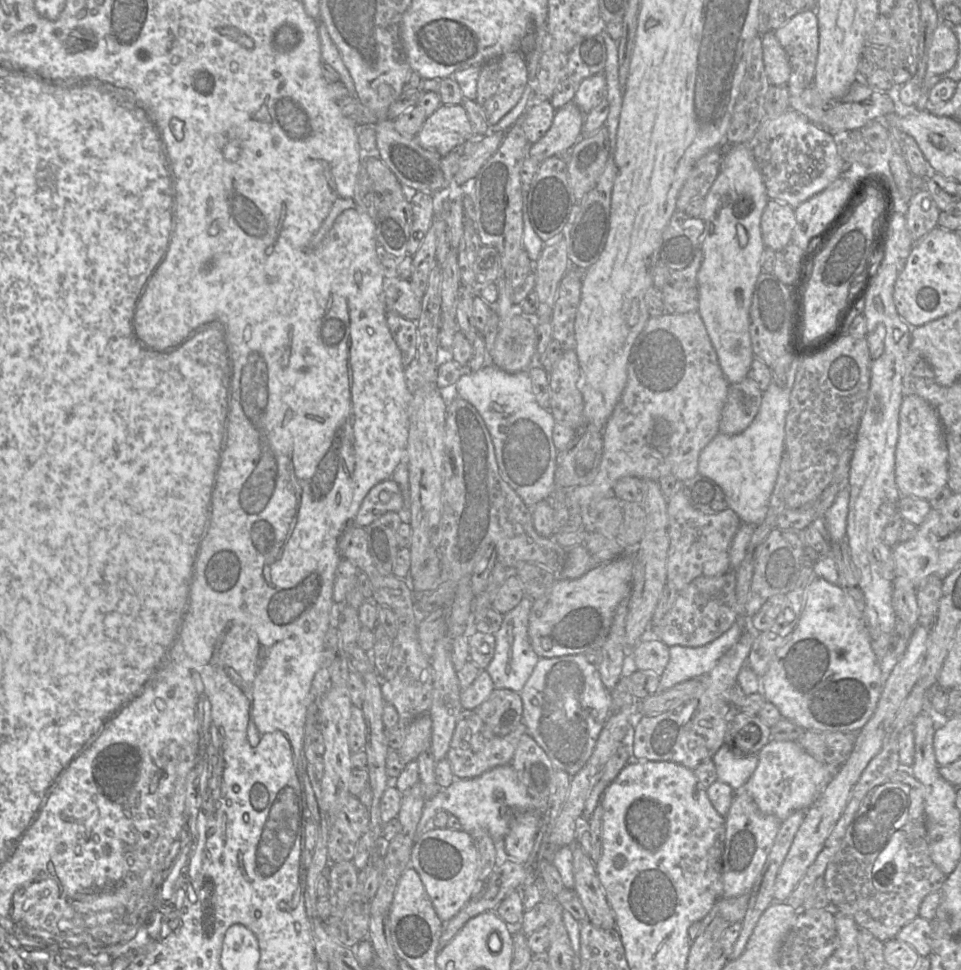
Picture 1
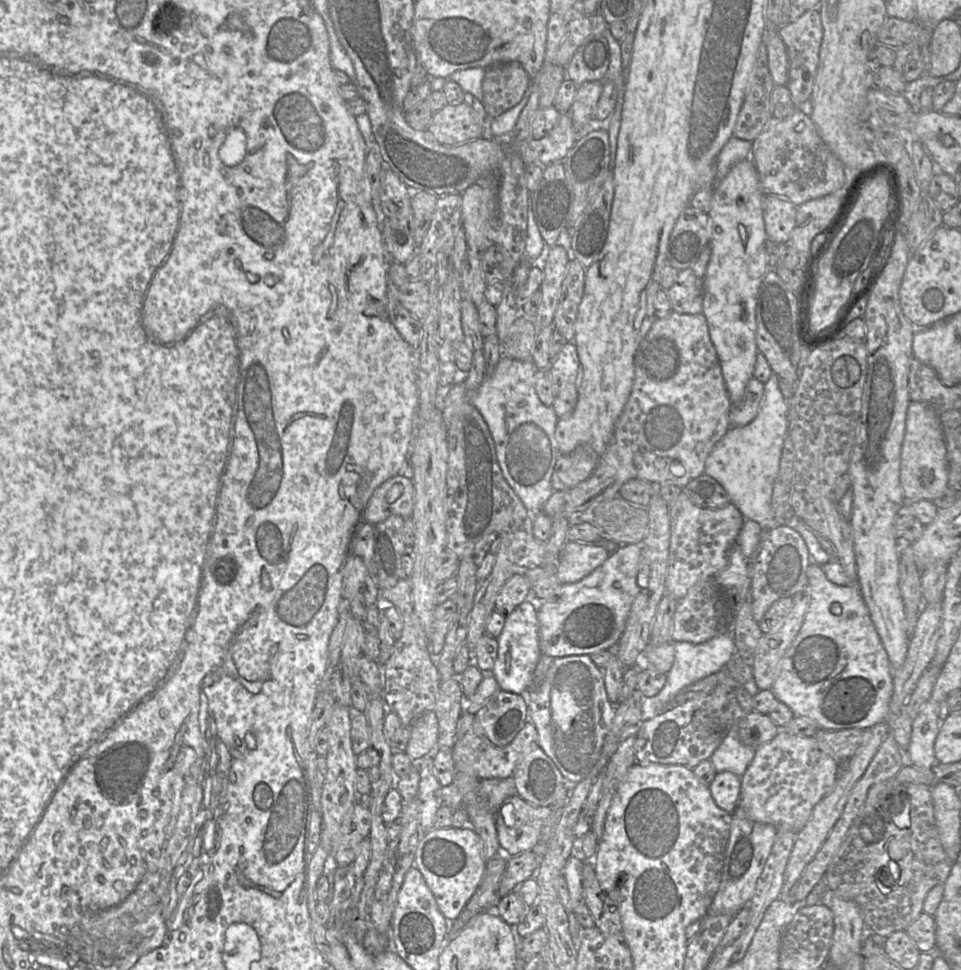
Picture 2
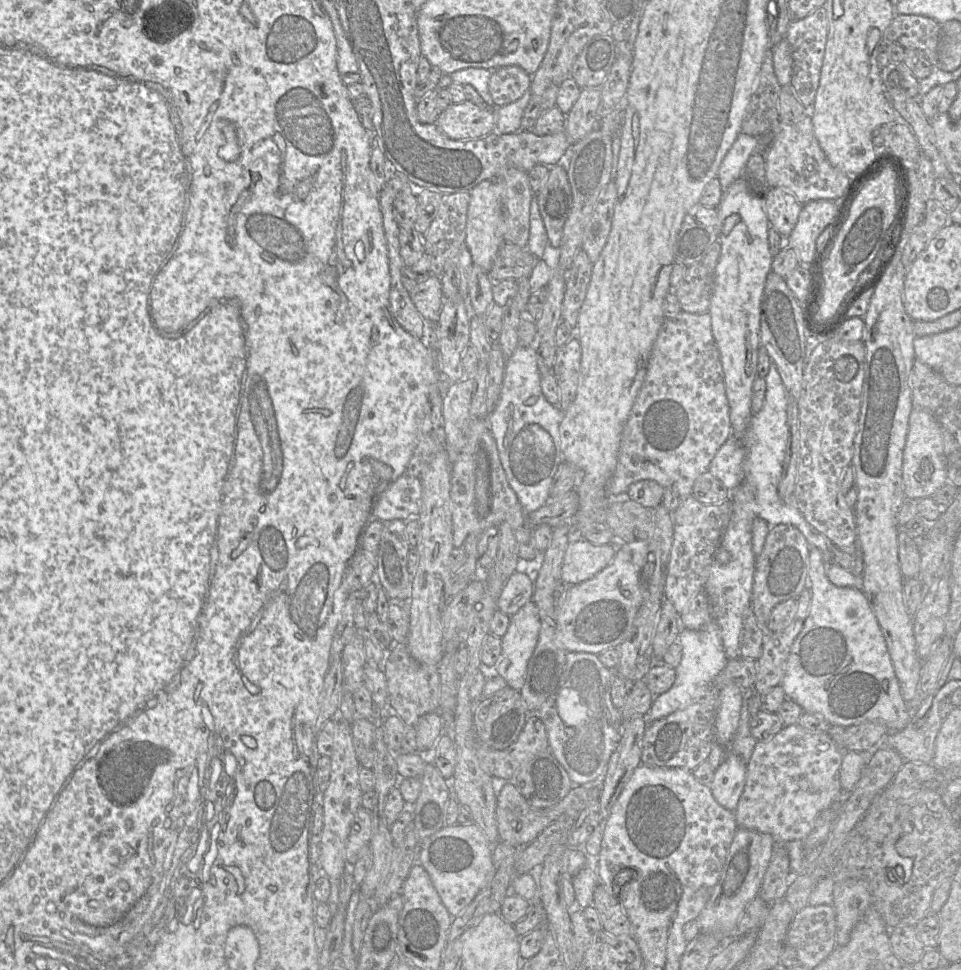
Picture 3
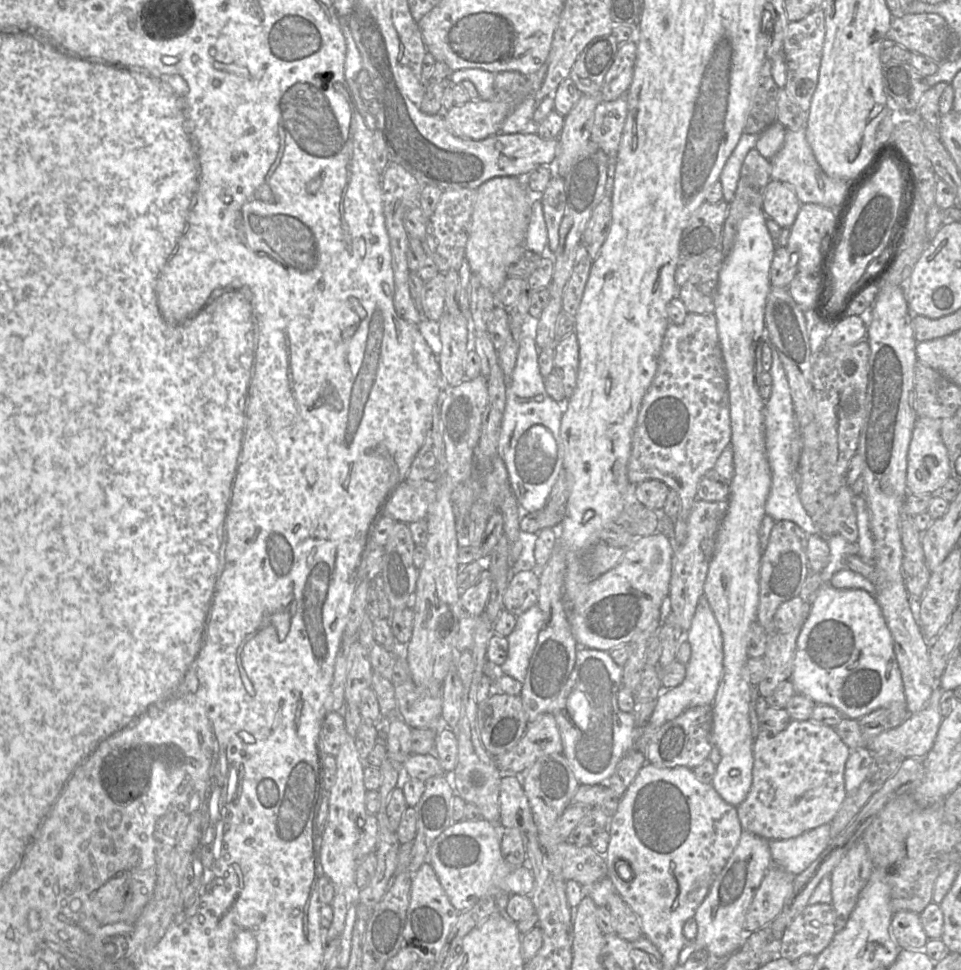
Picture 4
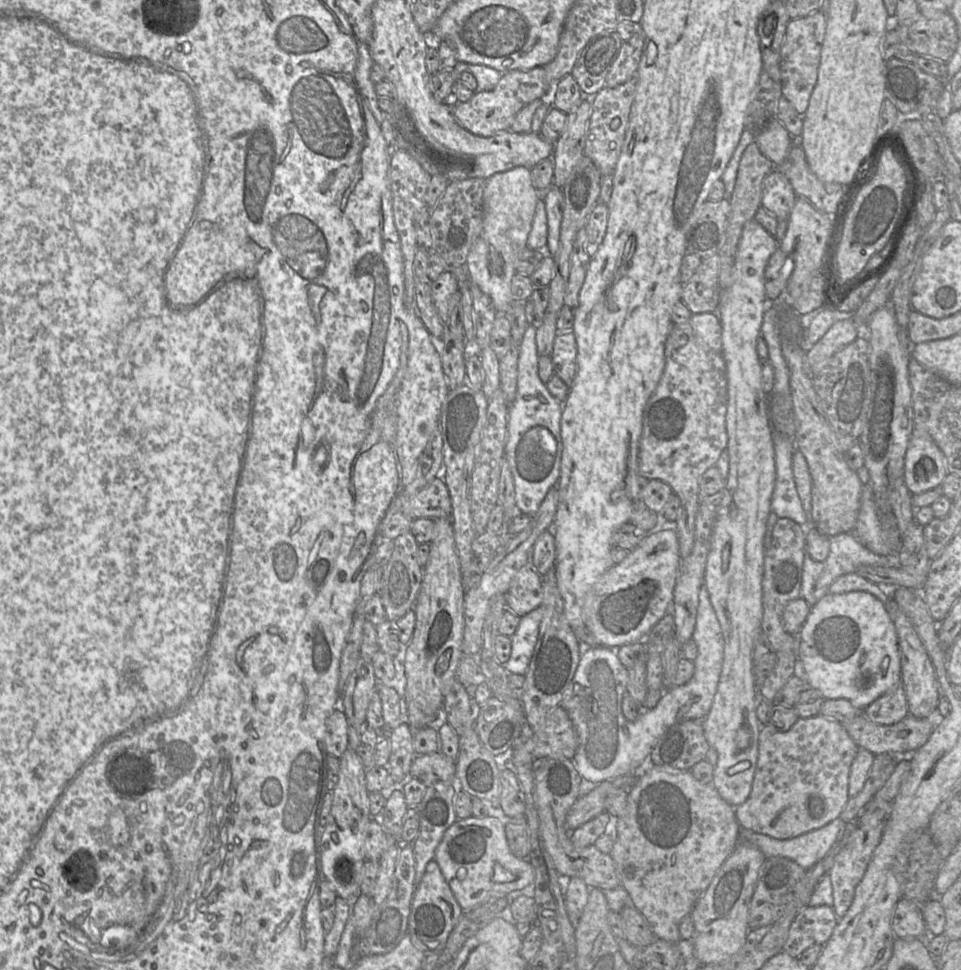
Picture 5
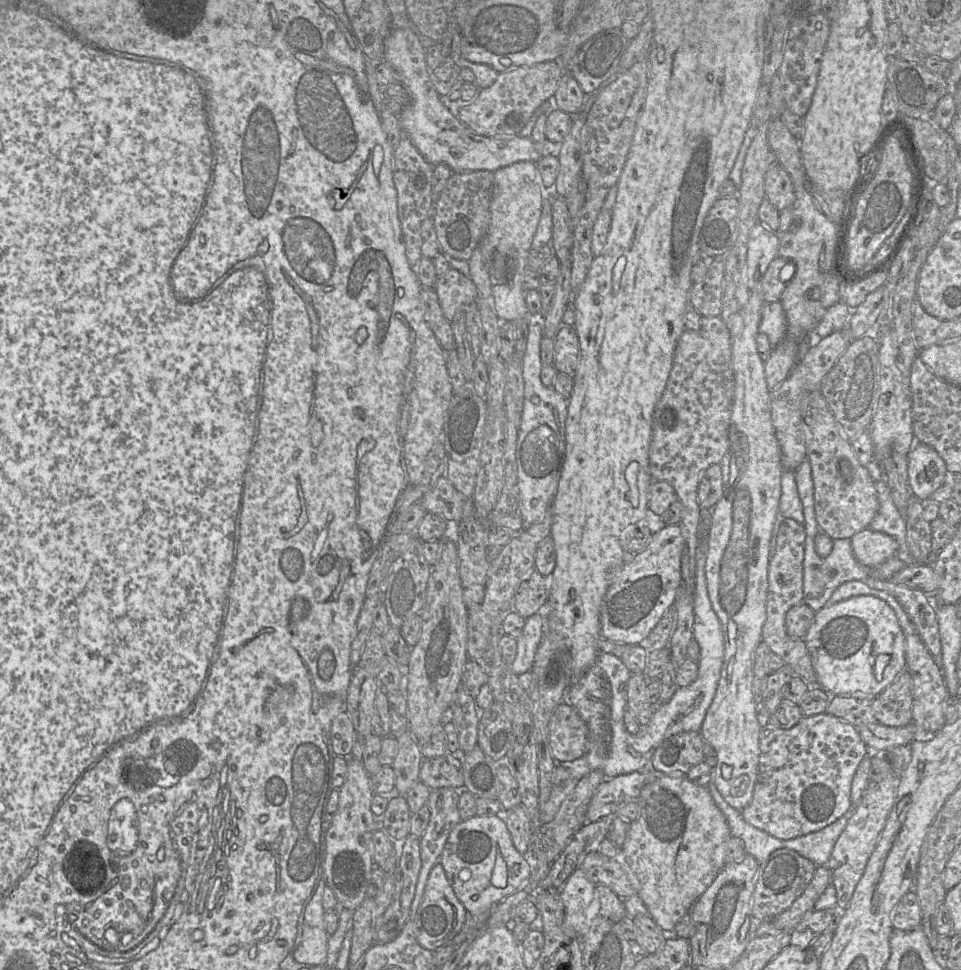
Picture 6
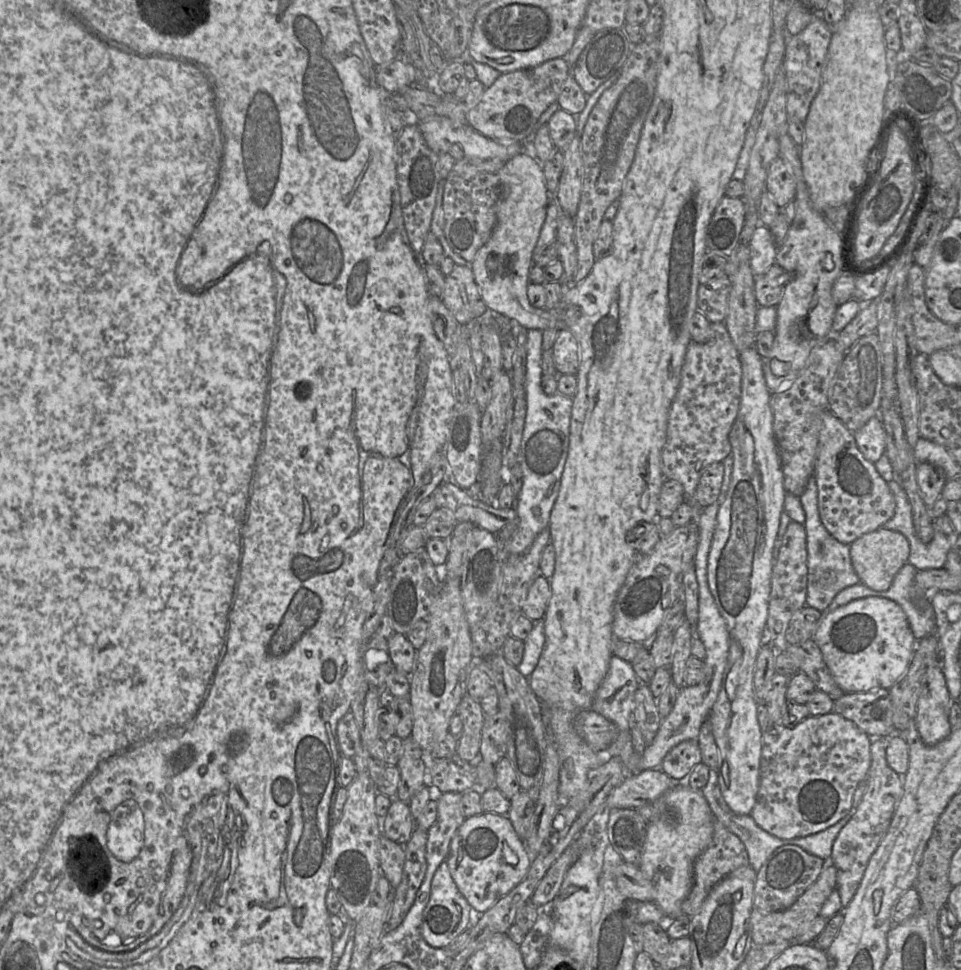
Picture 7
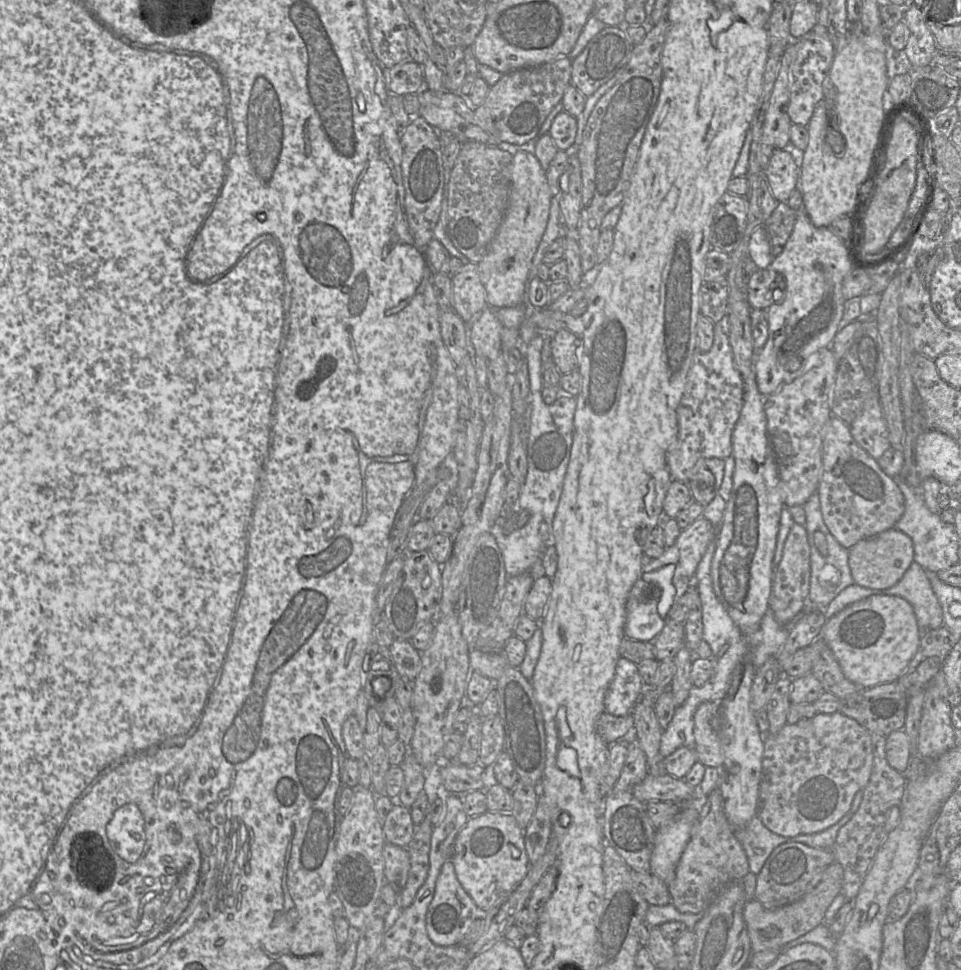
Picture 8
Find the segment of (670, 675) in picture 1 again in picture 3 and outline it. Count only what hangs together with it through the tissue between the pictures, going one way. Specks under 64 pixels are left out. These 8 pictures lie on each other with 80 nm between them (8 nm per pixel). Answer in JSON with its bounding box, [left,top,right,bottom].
[648,622,728,723]

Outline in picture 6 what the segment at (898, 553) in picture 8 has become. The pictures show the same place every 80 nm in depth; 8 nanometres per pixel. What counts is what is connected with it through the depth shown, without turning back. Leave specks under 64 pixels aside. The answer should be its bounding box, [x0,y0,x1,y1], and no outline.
[850,528,899,568]

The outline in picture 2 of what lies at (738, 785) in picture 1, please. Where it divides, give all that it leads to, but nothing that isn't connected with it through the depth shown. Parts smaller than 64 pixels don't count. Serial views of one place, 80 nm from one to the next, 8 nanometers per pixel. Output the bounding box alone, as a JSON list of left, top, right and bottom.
[710,724,755,777]

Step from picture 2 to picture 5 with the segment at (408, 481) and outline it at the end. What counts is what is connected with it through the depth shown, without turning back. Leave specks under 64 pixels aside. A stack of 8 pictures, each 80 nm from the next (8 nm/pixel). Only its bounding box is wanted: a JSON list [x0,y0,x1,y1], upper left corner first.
[390,478,451,519]

